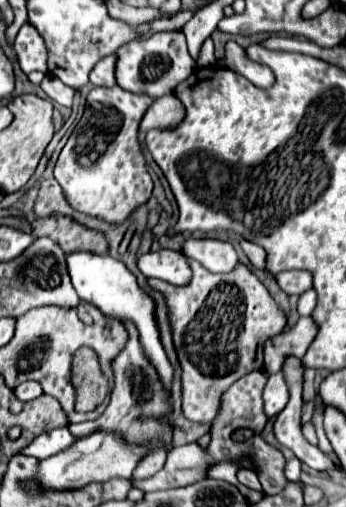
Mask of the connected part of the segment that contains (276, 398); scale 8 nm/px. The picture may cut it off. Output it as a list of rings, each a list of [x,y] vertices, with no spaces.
[[[277,372],[277,374],[269,376],[269,382],[265,386],[265,414],[267,416],[279,414],[287,402],[289,402],[287,382],[285,382],[283,374]]]

